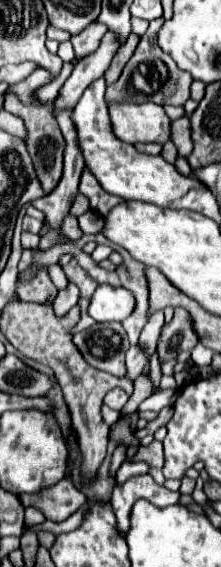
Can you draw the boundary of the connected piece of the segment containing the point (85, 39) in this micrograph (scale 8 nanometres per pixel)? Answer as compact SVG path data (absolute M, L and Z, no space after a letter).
M93 22L93 24L87 26L87 30L83 30L81 34L71 36L71 44L73 44L73 48L75 48L77 60L91 56L91 54L97 50L97 46L99 46L101 38L105 36L105 32L107 32L107 30L103 28L103 24Z

